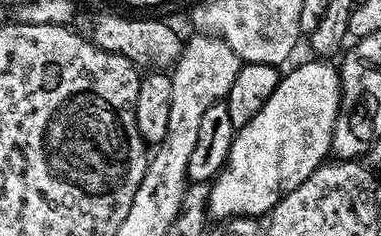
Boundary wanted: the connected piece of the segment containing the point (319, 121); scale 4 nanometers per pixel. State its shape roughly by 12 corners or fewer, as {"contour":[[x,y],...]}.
{"contour":[[280,75],[210,181],[215,220],[266,217],[332,155],[343,87]]}

